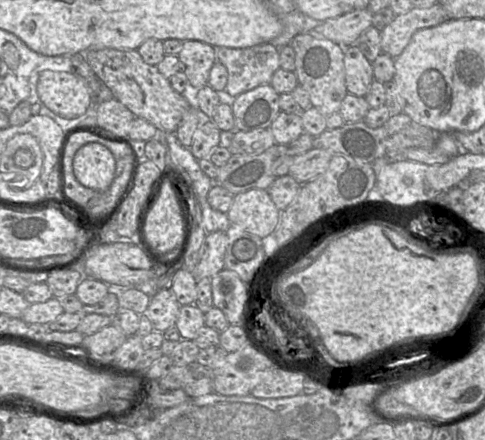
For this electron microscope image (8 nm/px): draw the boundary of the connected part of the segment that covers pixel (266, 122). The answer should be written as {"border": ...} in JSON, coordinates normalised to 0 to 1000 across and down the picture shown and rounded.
{"border":[[[540,193],[476,227],[485,293],[497,298],[555,293],[579,255],[575,214],[557,193]]]}

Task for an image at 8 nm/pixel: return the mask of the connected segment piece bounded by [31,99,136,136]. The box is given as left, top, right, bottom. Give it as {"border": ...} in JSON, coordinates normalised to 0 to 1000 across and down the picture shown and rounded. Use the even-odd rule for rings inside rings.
{"border":[[[239,225],[212,230],[206,236],[190,236],[181,252],[159,268],[134,268],[113,259],[87,234],[68,234],[82,261],[93,261],[118,277],[132,295],[155,300],[179,286],[200,284],[219,298],[262,309],[266,286],[278,270],[278,261]]]}

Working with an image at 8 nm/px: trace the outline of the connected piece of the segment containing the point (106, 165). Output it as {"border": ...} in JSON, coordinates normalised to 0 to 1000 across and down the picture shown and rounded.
{"border":[[[179,325],[151,357],[151,391],[161,414],[194,432],[221,432],[237,405],[239,357],[204,325]]]}

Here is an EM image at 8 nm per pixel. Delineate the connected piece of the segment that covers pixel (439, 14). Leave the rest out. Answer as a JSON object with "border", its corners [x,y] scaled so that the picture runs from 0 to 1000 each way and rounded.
{"border":[[[909,7],[887,18],[854,16],[837,32],[816,34],[812,45],[786,70],[788,118],[821,130],[864,68],[903,59],[926,45]]]}

